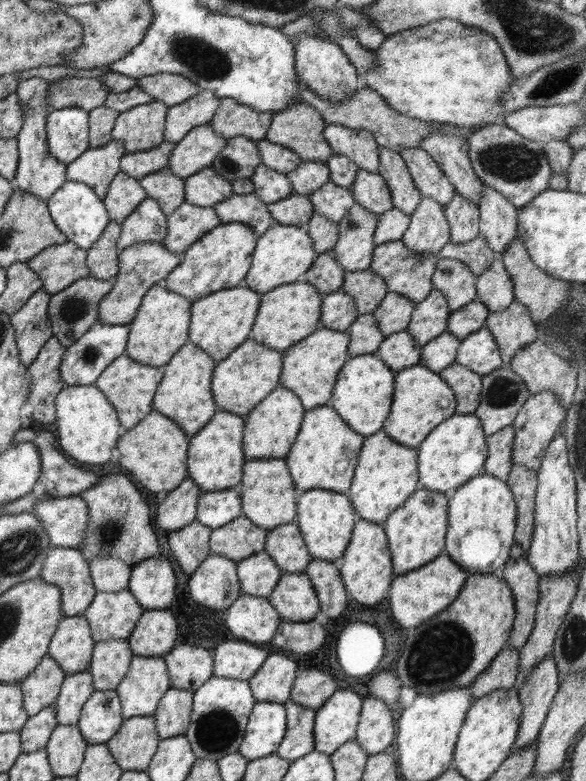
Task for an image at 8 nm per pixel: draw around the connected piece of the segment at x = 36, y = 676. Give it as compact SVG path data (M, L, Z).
M44 656L38 666L20 682L24 694L24 708L29 717L54 705L66 675L53 658Z

